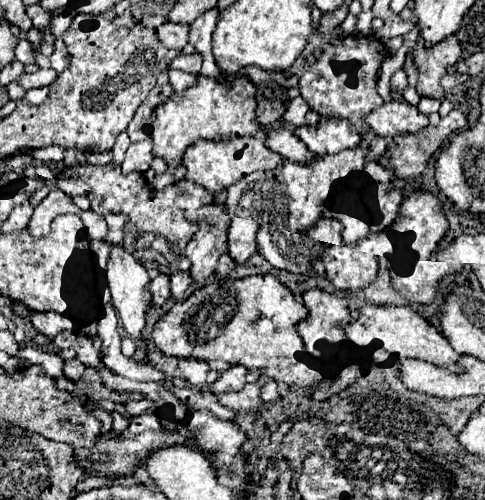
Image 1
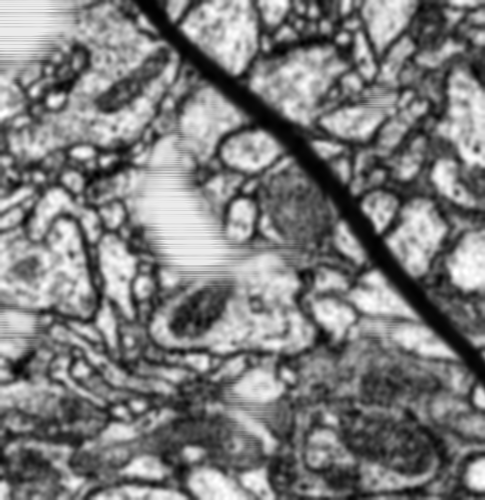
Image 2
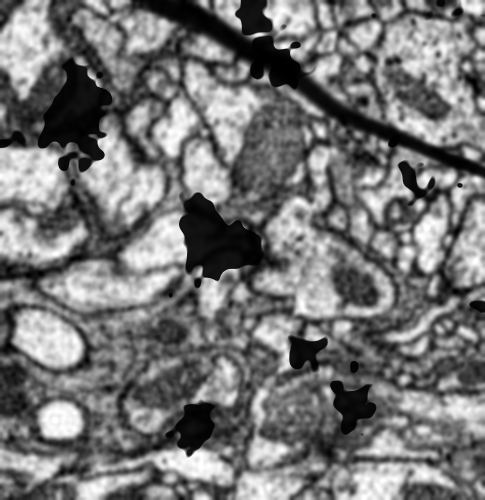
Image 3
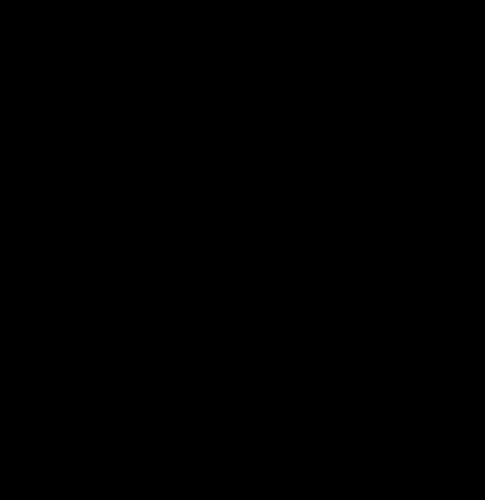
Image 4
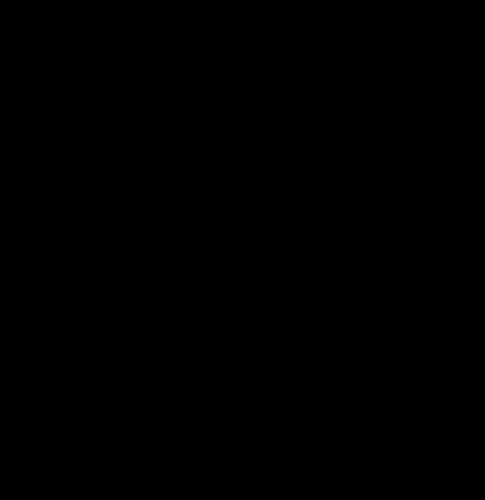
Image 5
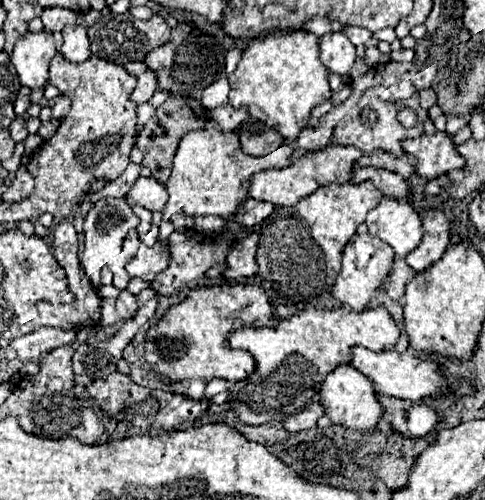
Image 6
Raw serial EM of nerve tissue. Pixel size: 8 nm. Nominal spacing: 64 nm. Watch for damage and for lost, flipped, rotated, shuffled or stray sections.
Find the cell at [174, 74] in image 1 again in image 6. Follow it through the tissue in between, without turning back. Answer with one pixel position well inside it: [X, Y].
[216, 95]

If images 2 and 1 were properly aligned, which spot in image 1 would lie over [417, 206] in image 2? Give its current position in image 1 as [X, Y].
[421, 207]

